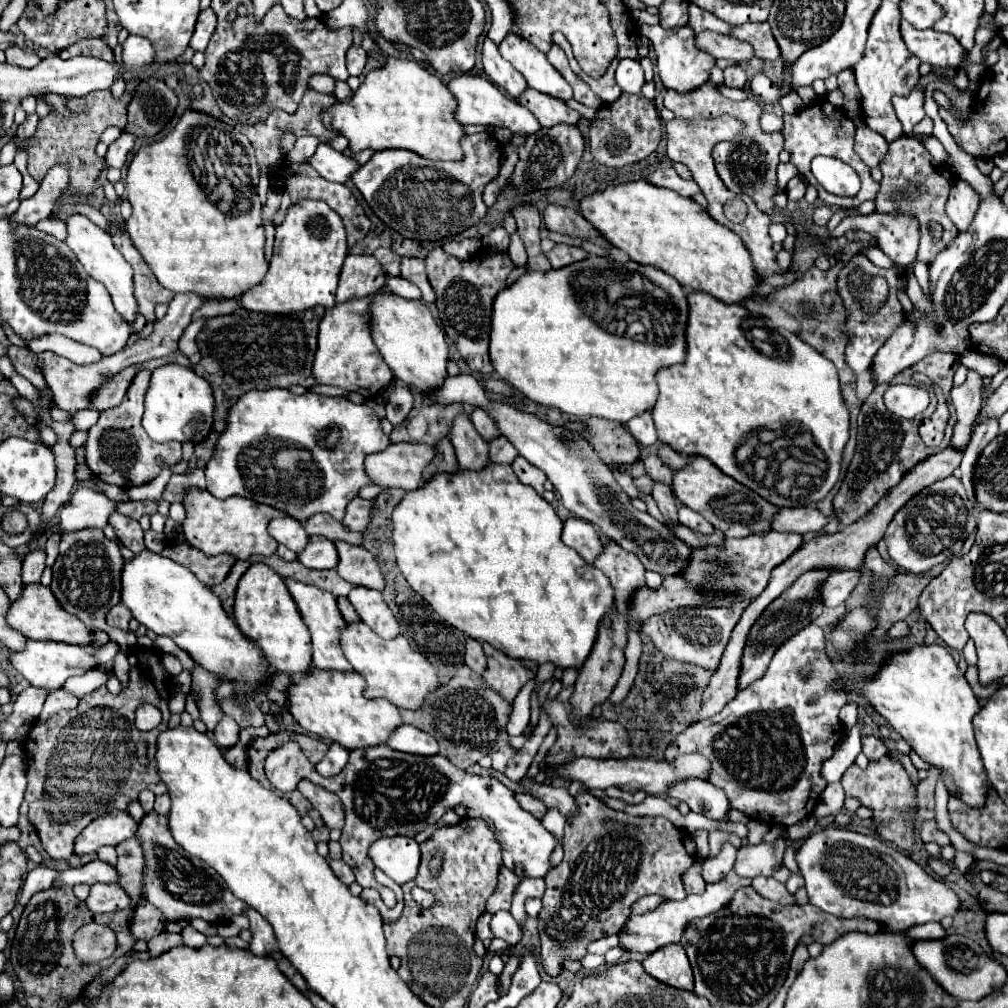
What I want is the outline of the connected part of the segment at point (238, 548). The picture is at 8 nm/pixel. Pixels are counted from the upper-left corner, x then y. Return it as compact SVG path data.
M191 486L187 488L183 496L183 506L187 510L187 518L183 522L183 532L187 542L205 552L207 556L217 556L217 554L231 554L241 560L247 560L251 554L261 554L261 556L271 556L277 550L277 542L273 536L267 532L267 522L277 516L285 516L285 512L277 512L275 508L269 508L265 504L247 500L247 498L225 498L217 500L211 496L205 488Z

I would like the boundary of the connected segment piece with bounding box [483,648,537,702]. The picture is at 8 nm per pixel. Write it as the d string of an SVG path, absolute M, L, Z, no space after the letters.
M489 648L487 652L487 668L483 672L485 684L489 688L497 690L505 700L513 700L521 686L535 676L537 672L537 662L533 660L519 660L519 658L509 658L507 654Z

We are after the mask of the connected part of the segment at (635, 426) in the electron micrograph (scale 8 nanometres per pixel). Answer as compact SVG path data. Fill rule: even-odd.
M643 412L643 414L637 414L635 418L631 418L627 422L627 428L629 432L633 434L633 438L637 442L641 442L643 446L651 446L657 442L657 432L655 432L655 426L653 426L653 418L651 418L651 412Z

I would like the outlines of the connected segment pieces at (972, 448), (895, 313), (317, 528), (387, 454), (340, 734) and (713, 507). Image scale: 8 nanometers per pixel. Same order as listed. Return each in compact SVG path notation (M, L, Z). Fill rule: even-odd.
M981 420L979 424L977 424L977 428L973 430L973 436L971 436L971 442L969 442L969 446L967 446L967 450L963 452L963 460L961 460L961 472L963 472L963 476L961 476L961 480L963 480L963 484L965 484L965 490L967 490L967 496L969 496L969 500L973 498L973 484L971 484L971 478L973 478L973 464L975 464L975 460L977 460L977 456L981 454L981 450L997 436L997 432L999 432L999 420Z
M857 254L857 256L851 258L851 260L845 264L845 268L839 272L837 292L839 292L839 296L843 298L843 304L845 304L847 312L849 312L849 318L847 318L849 342L847 342L847 348L845 348L845 360L847 360L847 366L849 366L855 374L861 374L861 372L865 372L865 370L869 368L869 360L873 360L873 356L877 354L877 350L885 344L885 340L887 340L887 338L897 330L897 326L903 322L905 312L903 312L901 302L899 302L899 298L897 298L897 290L899 290L899 286L901 286L901 288L907 288L907 274L911 274L911 270L913 270L913 264L909 264L907 268L905 268L905 266L877 268L869 258L865 258L863 254L861 254L861 256ZM853 268L861 268L861 270L865 270L865 272L871 274L871 276L879 274L879 276L887 278L887 282L889 282L889 286L891 286L891 290L889 290L889 300L885 302L885 306L883 306L877 314L865 314L865 312L861 312L861 308L857 306L857 302L855 302L853 296L849 294L849 290L847 290L847 276L849 276L849 272L851 272Z
M313 514L305 524L305 532L309 536L325 536L329 540L345 540L349 544L361 544L361 532L353 532L353 536L343 528L341 522L337 522L329 514Z
M421 442L389 444L383 452L365 458L365 472L381 488L415 490L421 484L425 464L435 456L433 446Z
M313 666L307 674L297 676L289 686L287 710L309 734L339 742L347 750L385 744L389 732L397 728L397 724L403 724L399 708L389 704L385 698L365 698L363 688L365 680L357 672L319 670Z
M691 456L683 468L673 470L673 494L685 506L693 508L715 528L719 528L727 538L741 538L753 532L767 532L769 520L777 510L773 504L757 496L753 490L739 484L731 476L723 474L717 466L713 466L703 456Z

